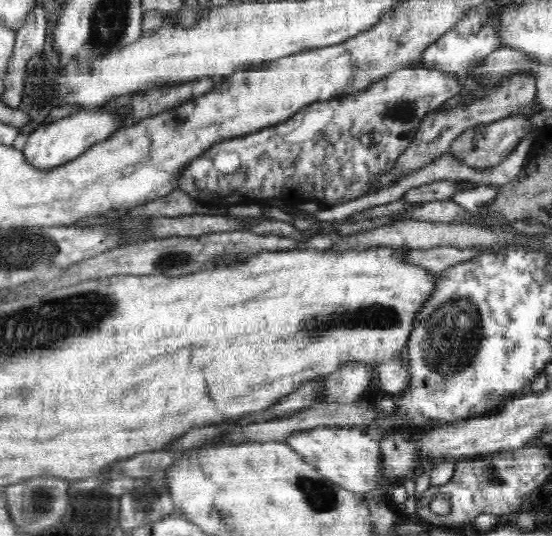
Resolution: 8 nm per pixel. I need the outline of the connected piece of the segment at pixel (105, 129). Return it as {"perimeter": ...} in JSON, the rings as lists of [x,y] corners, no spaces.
{"perimeter":[[[122,106],[120,110],[84,109],[47,125],[42,124],[27,136],[22,152],[37,169],[49,169],[67,163],[95,144],[110,139],[128,123],[134,124],[134,113],[130,109],[131,106]]]}

